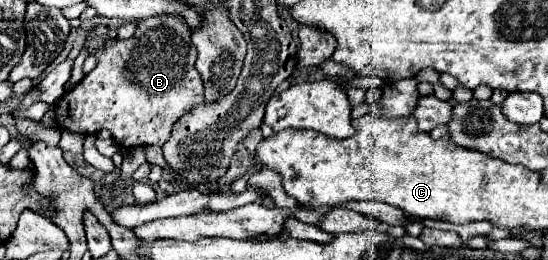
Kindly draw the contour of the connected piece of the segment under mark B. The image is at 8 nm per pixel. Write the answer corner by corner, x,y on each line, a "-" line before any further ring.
151,17
141,21
135,35
129,39
107,39
95,49
97,67
81,79
81,83
65,93
57,103
57,123
63,129
81,135
93,135
101,129
111,131
113,139
123,147
163,145
173,131
173,125
203,101
203,83
195,69
197,49
191,43
191,31
179,17

